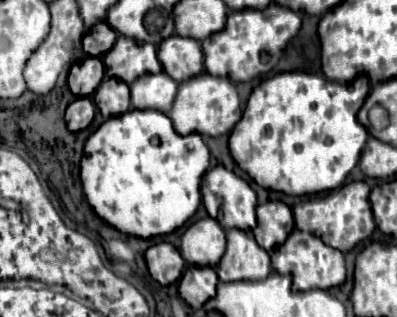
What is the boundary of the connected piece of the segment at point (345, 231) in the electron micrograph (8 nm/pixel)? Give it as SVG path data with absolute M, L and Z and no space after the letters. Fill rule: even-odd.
M360 181L360 183L348 183L340 189L334 189L324 197L318 197L318 199L312 199L312 201L306 201L306 203L298 203L294 207L296 227L300 231L314 233L326 245L346 253L354 245L364 241L366 237L370 237L372 231L376 229L368 195L370 195L370 187L364 181Z

